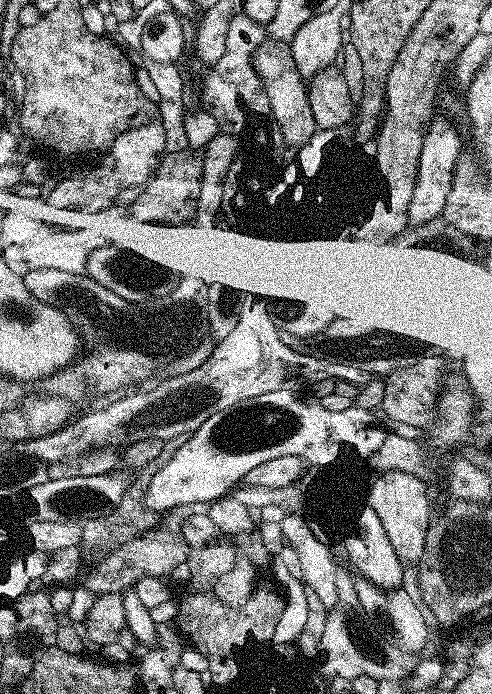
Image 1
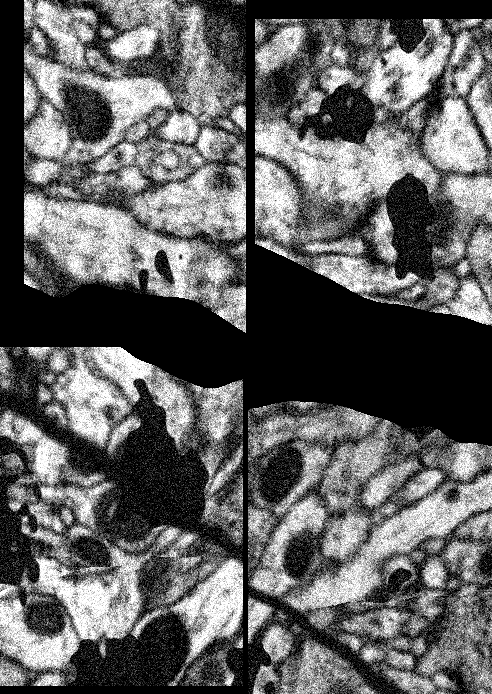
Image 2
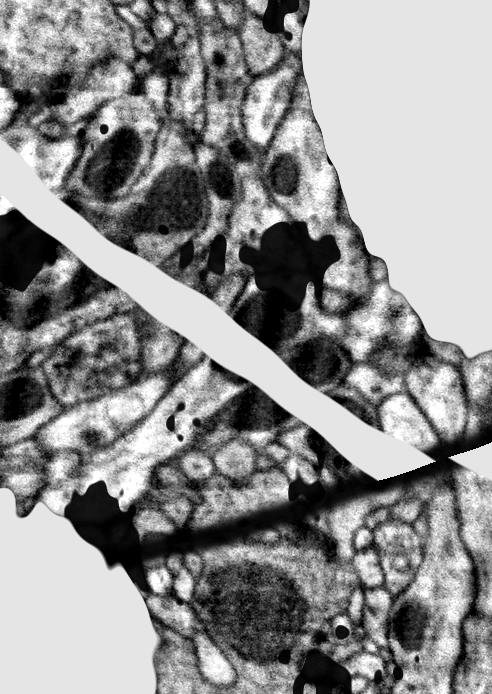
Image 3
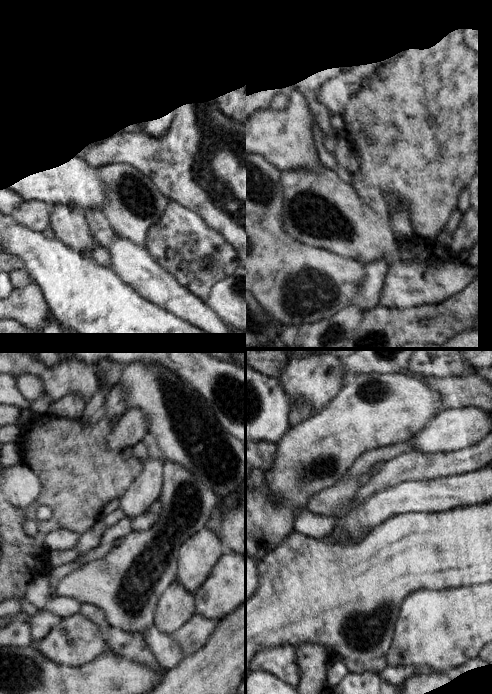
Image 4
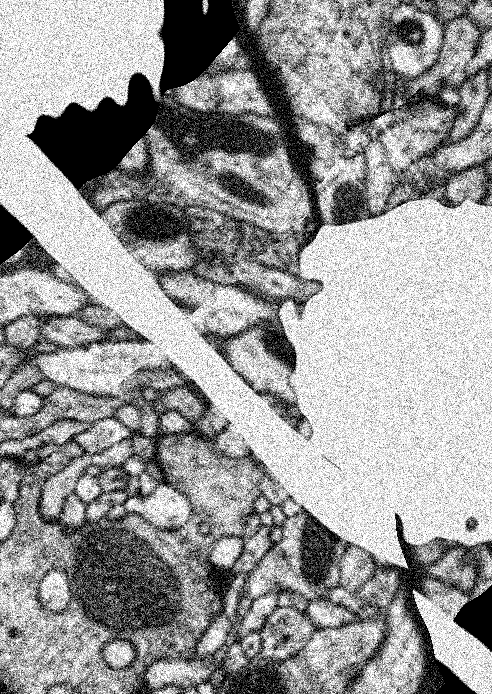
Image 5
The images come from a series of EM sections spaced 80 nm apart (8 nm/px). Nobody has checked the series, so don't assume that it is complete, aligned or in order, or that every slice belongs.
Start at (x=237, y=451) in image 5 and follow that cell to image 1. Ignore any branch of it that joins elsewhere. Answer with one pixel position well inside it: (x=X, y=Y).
(x=234, y=518)

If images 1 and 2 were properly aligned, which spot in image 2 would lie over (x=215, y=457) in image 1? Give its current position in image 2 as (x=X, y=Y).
(x=192, y=629)

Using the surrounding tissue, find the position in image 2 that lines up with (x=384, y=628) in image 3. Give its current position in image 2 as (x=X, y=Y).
(x=229, y=157)

